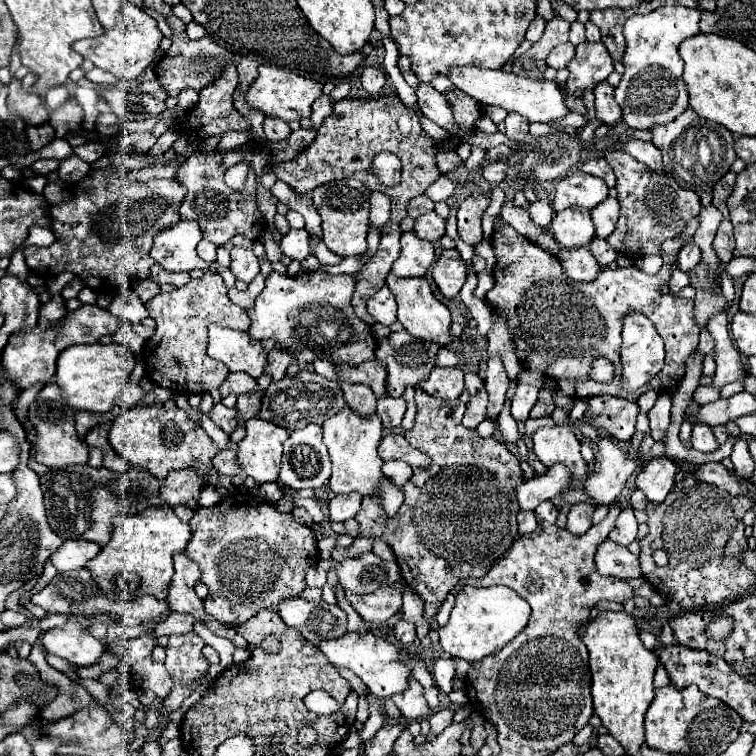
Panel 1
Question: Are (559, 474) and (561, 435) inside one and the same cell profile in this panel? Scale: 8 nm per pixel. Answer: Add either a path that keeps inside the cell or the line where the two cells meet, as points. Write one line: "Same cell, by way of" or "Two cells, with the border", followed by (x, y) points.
Two cells, with the border (549, 467), (552, 467), (554, 464), (557, 464), (558, 462), (565, 464), (570, 469), (570, 472), (572, 472), (572, 476), (575, 481)

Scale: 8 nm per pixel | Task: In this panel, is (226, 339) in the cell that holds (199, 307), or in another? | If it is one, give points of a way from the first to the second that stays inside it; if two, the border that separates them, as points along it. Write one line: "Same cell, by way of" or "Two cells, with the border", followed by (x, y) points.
Two cells, with the border (222, 326), (218, 323), (211, 323), (209, 325), (207, 353), (209, 357), (223, 362), (231, 373)

